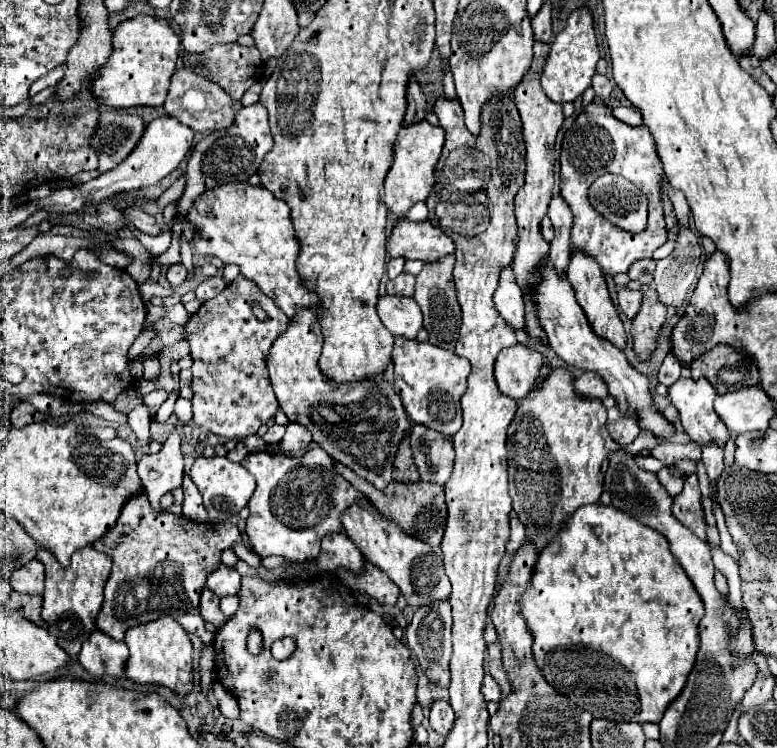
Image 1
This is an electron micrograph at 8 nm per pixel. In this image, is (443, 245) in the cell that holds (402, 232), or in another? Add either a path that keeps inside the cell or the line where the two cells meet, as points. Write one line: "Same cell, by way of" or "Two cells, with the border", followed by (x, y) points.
Same cell, by way of (422, 242)

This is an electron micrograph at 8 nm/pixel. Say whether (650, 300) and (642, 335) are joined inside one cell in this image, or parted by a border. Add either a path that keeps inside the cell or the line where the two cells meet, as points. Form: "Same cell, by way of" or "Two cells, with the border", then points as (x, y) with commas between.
Same cell, by way of (638, 335)

